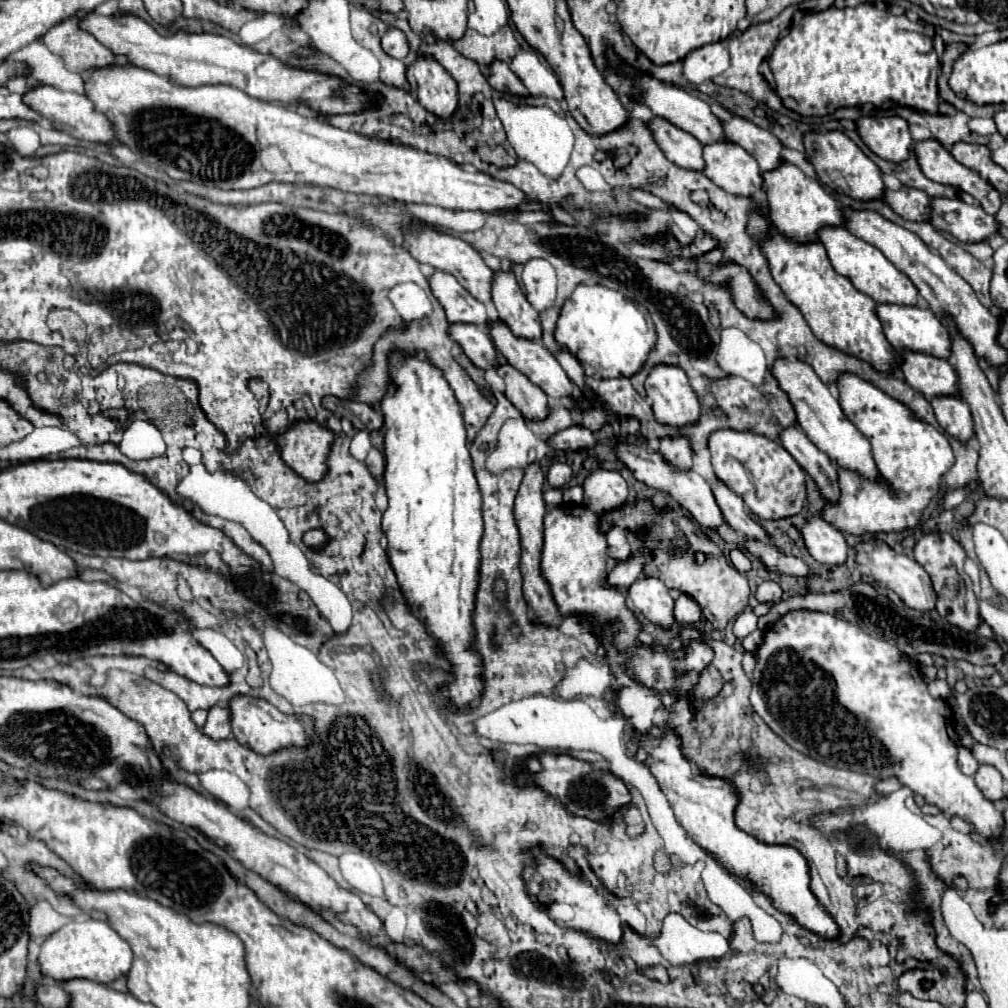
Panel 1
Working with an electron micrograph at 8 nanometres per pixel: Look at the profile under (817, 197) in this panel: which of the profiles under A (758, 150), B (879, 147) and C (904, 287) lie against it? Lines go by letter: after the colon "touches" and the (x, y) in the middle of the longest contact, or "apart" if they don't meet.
A: touches (773, 167)
B: apart
C: touches (826, 226)

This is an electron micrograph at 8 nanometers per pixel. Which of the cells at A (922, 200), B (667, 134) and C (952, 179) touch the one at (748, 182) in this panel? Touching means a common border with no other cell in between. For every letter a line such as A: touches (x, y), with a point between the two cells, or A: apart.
A: apart
B: touches (702, 158)
C: apart

